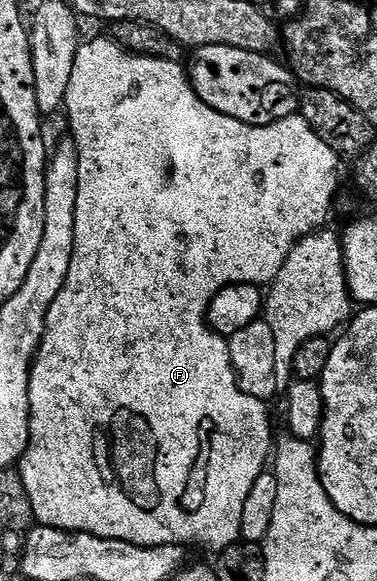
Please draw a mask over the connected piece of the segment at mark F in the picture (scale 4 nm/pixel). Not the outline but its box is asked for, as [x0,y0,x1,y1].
[18,43,341,550]

